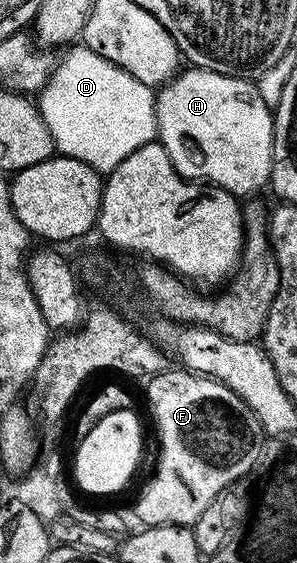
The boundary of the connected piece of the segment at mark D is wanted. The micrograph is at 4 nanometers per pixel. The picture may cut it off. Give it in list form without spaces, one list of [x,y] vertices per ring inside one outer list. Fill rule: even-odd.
[[[86,46],[75,47],[70,49],[72,52],[64,60],[60,59],[56,63],[47,85],[38,93],[38,110],[44,118],[49,134],[52,135],[56,149],[62,155],[77,158],[96,168],[100,174],[110,174],[123,159],[133,154],[133,150],[156,139],[155,96],[152,89],[137,82],[137,78],[133,78],[113,62],[101,58]]]

